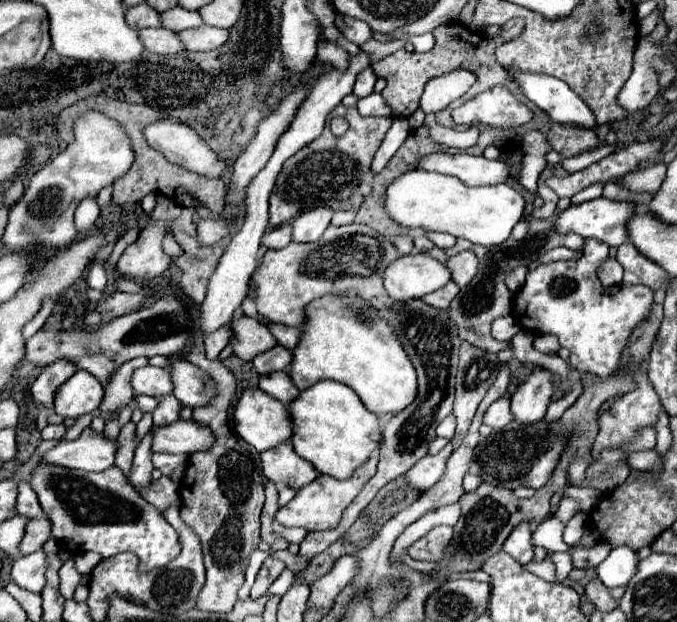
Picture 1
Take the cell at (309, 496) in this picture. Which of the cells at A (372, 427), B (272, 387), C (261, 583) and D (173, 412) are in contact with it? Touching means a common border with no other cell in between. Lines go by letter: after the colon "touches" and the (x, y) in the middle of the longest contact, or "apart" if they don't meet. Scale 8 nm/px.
A: touches (353, 470)
B: apart
C: apart
D: apart

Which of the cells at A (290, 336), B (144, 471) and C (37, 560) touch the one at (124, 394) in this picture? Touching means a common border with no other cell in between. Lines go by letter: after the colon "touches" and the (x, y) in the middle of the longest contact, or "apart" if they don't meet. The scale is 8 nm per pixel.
A: apart
B: apart
C: apart

